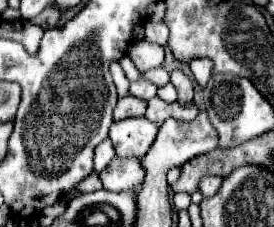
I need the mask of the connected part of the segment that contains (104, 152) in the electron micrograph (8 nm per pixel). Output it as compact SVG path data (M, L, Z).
M106 138L102 144L98 144L96 146L96 150L94 150L94 172L102 172L110 162L112 162L112 158L114 158L116 154L114 154L114 146L112 146L112 142Z

